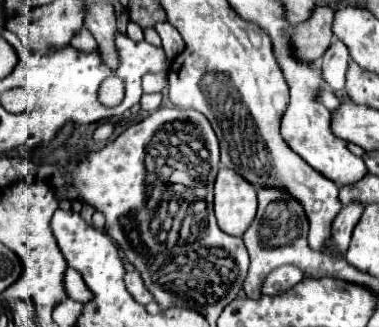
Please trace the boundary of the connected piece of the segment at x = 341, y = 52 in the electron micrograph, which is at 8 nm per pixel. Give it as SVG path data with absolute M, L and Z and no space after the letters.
M339 40L333 42L321 58L321 78L325 78L325 84L333 92L343 90L347 64L349 64L349 50Z

